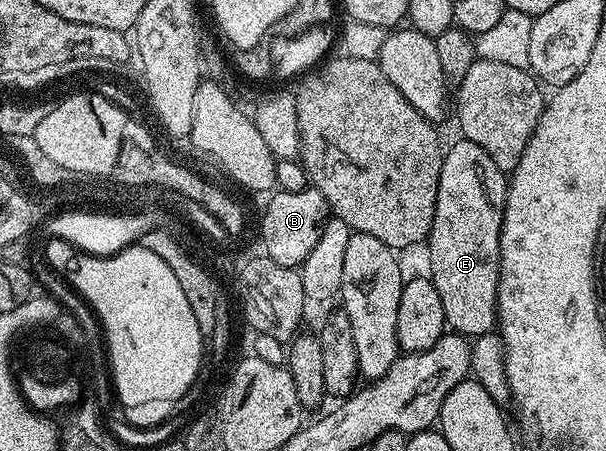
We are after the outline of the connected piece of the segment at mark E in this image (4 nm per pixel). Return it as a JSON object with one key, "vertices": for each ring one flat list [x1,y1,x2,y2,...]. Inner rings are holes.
{"vertices":[[461,137,458,143,444,148,439,169,439,193,435,197,435,217,431,221,427,248,429,247,428,278,432,279,439,301,443,305,443,317,450,332,476,337,494,330,497,323,497,282,501,272,502,203,509,191,506,172,491,161,491,157,475,141]]}

